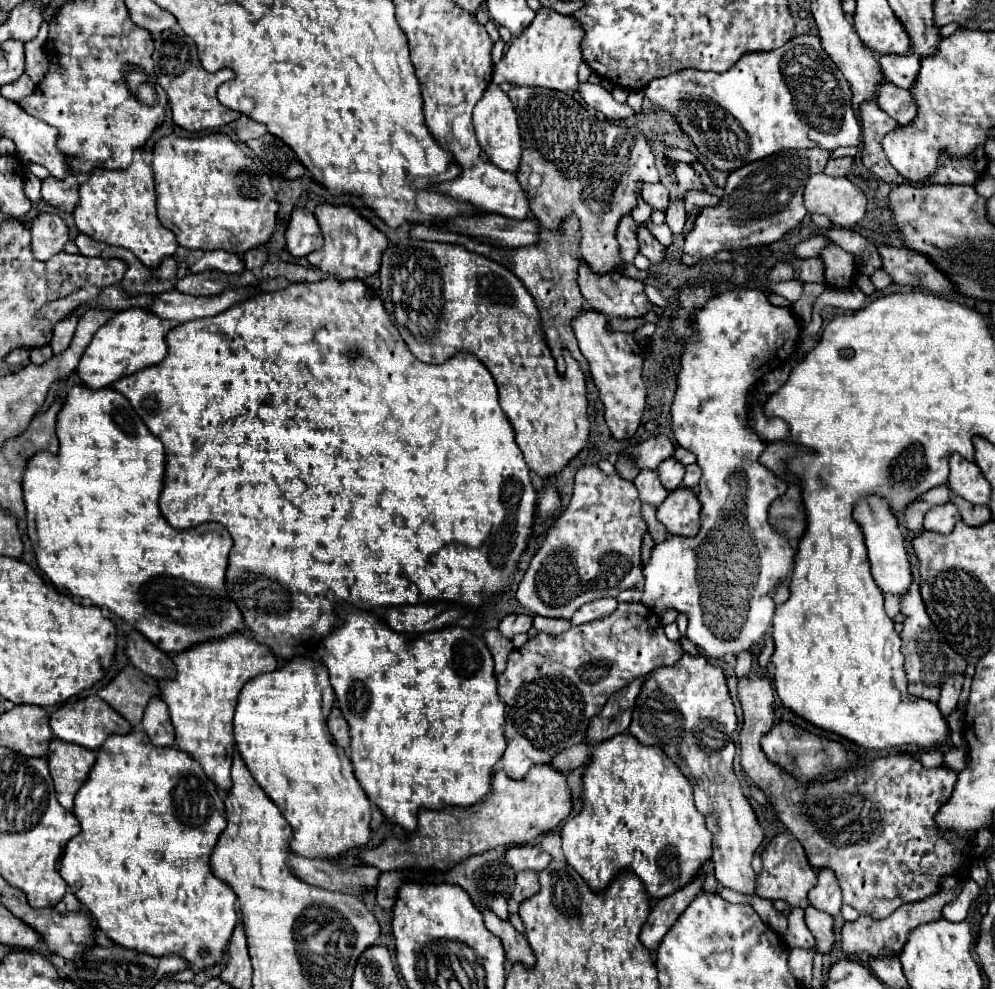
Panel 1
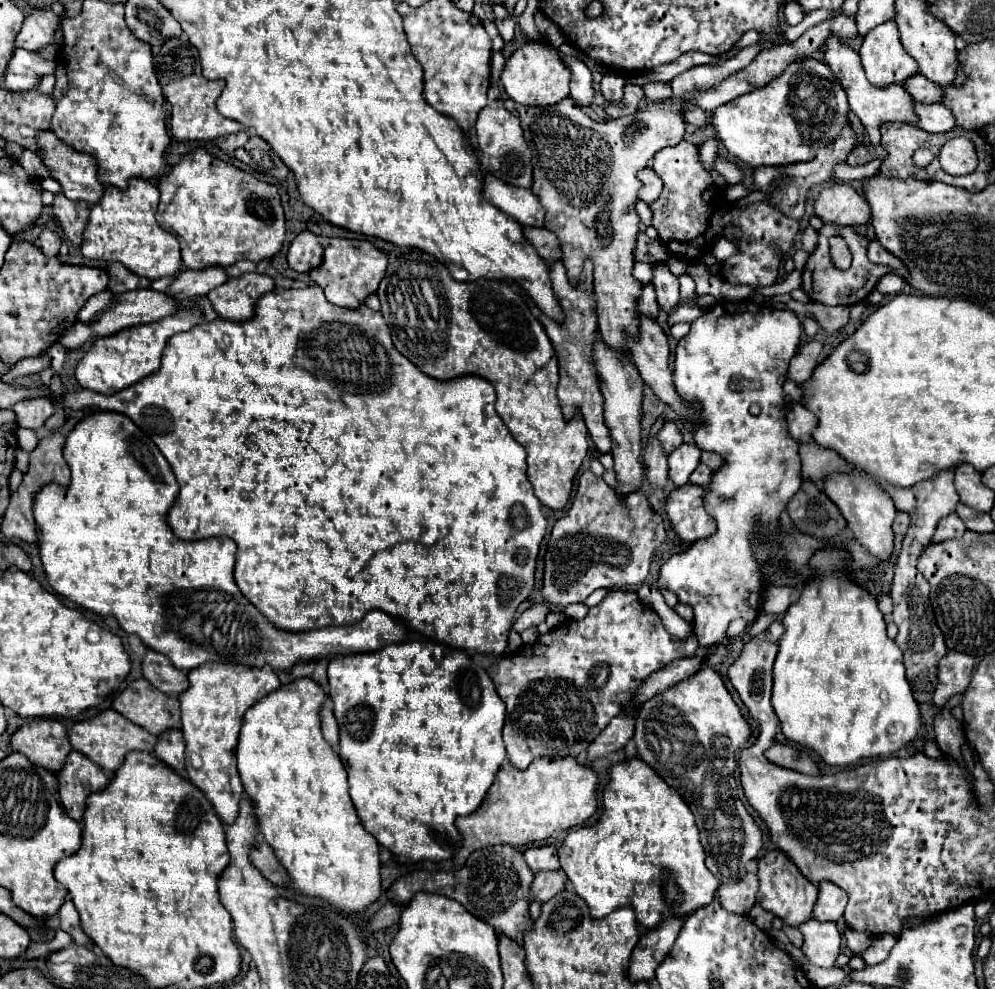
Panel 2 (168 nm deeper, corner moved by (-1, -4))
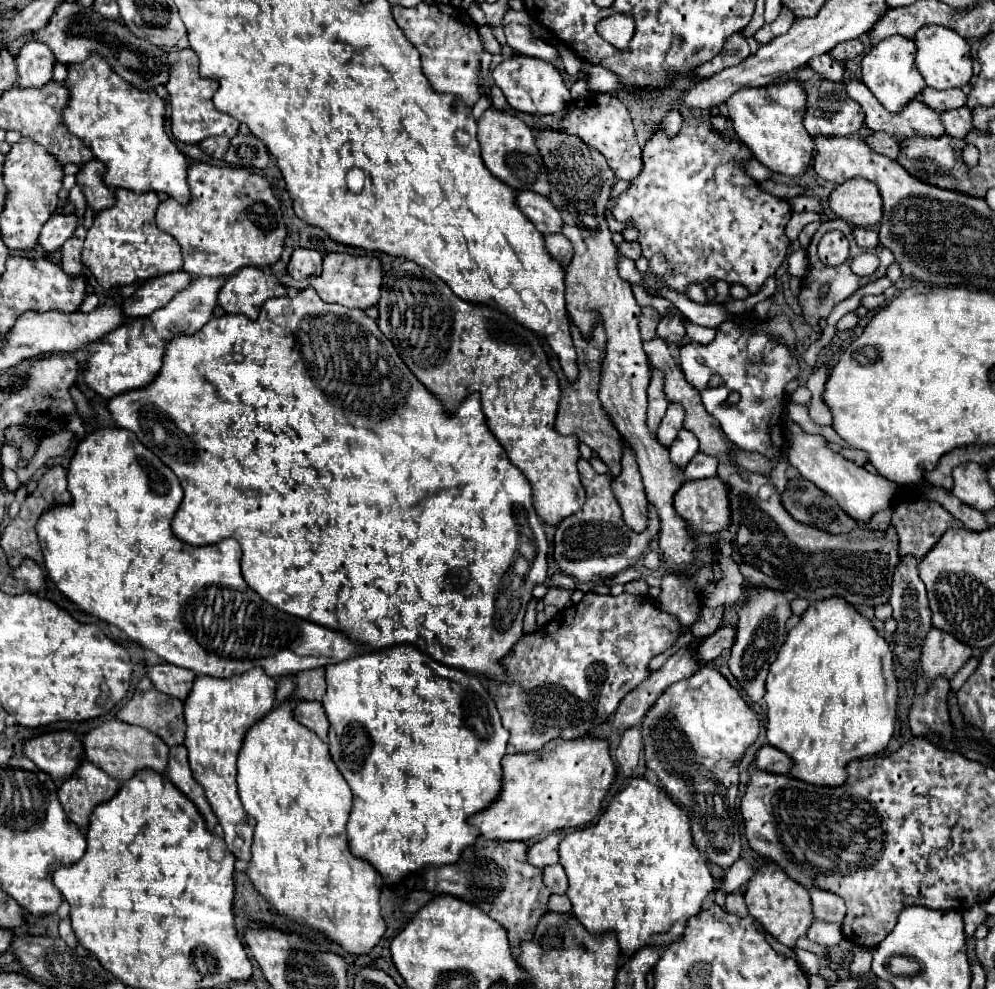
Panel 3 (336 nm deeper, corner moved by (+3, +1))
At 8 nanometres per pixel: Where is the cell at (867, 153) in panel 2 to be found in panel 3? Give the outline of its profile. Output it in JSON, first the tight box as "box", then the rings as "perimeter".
{"box":[866,134,900,160],"perimeter":[[[870,134],[866,138],[866,142],[874,152],[886,154],[892,160],[896,160],[896,156],[900,152],[900,140],[896,136],[890,136],[890,134]]]}

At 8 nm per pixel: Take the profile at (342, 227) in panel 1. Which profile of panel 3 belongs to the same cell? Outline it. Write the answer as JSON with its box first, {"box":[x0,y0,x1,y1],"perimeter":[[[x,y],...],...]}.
{"box":[308,254,382,308],"perimeter":[[[326,254],[324,256],[324,270],[320,276],[308,280],[308,284],[318,292],[324,302],[342,304],[348,308],[372,308],[380,300],[380,284],[382,284],[382,264],[378,258],[362,258],[350,254]]]}

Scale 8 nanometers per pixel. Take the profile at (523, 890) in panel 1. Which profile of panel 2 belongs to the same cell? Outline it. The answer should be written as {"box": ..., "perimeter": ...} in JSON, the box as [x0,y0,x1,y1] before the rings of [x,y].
{"box":[530,871,564,903],"perimeter":[[[542,871],[534,875],[534,881],[530,885],[530,895],[534,901],[544,903],[562,889],[564,889],[564,877],[558,871],[546,871],[546,873]]]}

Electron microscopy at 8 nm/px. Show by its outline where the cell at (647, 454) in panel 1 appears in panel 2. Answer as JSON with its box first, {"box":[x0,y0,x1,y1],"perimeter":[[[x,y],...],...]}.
{"box":[658,423,682,455],"perimeter":[[[666,423],[658,433],[658,441],[662,445],[662,451],[666,455],[670,455],[674,449],[678,449],[682,445],[682,435],[674,423]]]}

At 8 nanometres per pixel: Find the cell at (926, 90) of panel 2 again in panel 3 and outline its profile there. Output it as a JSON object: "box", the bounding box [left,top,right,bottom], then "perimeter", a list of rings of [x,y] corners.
{"box":[920,88,966,112],"perimeter":[[[926,88],[920,100],[936,112],[944,112],[952,108],[962,108],[966,104],[966,94],[960,88],[950,88],[946,92],[934,92],[934,88]]]}

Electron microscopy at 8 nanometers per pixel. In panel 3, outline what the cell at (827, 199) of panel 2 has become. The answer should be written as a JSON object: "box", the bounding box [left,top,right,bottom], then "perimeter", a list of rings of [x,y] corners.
{"box":[830,178,882,226],"perimeter":[[[852,178],[830,194],[830,208],[852,226],[872,226],[882,220],[882,196],[874,182]]]}

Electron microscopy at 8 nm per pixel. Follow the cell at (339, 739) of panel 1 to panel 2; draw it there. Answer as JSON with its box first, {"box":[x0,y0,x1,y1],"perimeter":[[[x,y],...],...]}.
{"box":[320,707,338,749],"perimeter":[[[324,707],[320,711],[320,719],[322,719],[322,735],[324,735],[324,739],[336,749],[338,747],[338,723],[336,723],[336,717],[334,717],[332,709]]]}

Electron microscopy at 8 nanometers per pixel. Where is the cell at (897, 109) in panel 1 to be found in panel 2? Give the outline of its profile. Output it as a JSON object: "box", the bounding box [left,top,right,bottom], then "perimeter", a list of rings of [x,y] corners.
{"box":[914,101,954,133],"perimeter":[[[914,101],[914,113],[916,123],[926,133],[946,133],[954,129],[954,117],[950,115],[950,109],[946,109],[940,103],[918,103]]]}

